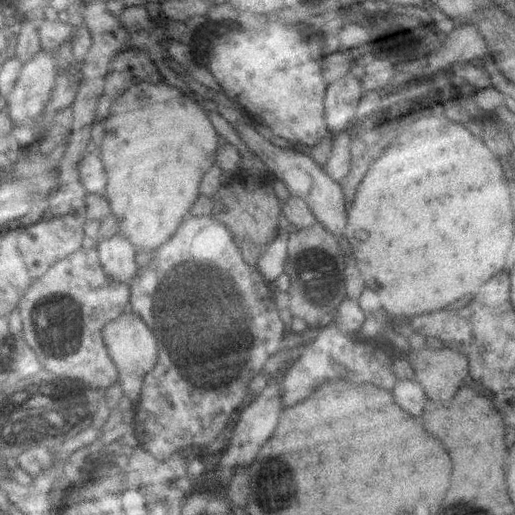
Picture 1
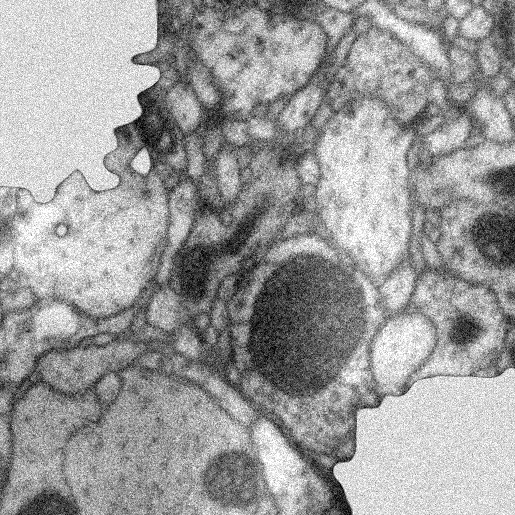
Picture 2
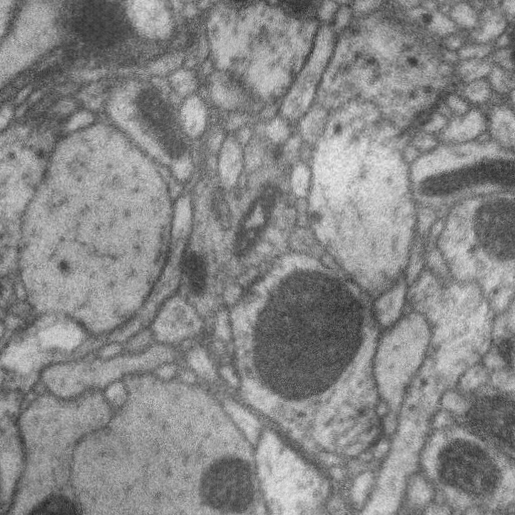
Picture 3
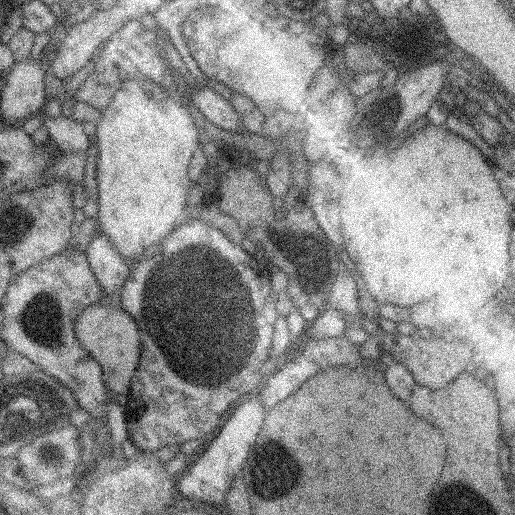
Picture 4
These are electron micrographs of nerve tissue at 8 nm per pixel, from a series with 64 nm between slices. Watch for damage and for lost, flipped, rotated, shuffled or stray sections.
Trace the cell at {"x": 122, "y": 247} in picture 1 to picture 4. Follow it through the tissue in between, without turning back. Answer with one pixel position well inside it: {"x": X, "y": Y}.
{"x": 111, "y": 273}

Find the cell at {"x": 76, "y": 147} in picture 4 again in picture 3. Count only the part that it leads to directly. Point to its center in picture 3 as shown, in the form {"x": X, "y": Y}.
{"x": 465, "y": 127}

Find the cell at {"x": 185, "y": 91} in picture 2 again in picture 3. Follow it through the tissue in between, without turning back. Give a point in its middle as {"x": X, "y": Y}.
{"x": 194, "y": 113}

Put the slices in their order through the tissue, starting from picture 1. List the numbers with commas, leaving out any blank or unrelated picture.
1, 4, 2, 3

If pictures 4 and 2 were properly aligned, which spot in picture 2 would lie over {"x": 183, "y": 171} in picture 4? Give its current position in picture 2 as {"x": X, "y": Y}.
{"x": 324, "y": 180}

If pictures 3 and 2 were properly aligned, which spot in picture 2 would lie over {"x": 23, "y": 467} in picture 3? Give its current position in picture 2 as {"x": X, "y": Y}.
{"x": 15, "y": 464}

